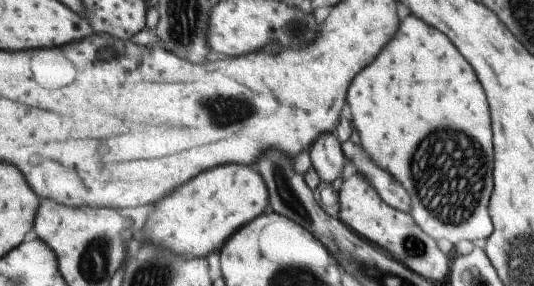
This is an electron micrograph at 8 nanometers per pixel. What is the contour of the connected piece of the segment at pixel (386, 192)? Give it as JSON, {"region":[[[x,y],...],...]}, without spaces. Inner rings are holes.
{"region":[[[350,139],[340,143],[344,158],[349,158],[356,168],[356,173],[361,173],[368,178],[372,187],[377,191],[379,198],[395,210],[402,213],[409,210],[409,196],[403,187],[391,178],[385,171],[379,169],[372,160],[365,156],[360,146],[355,146]]]}

